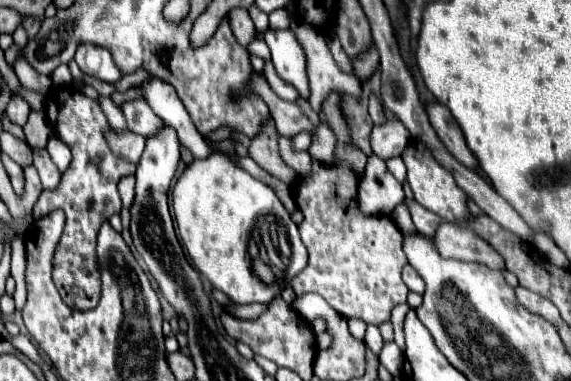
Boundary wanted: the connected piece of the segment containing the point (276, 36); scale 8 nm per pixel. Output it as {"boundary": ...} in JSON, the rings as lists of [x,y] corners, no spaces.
{"boundary":[[[266,30],[264,40],[272,52],[272,64],[276,74],[292,84],[302,100],[310,98],[310,86],[306,76],[306,54],[292,30]]]}

